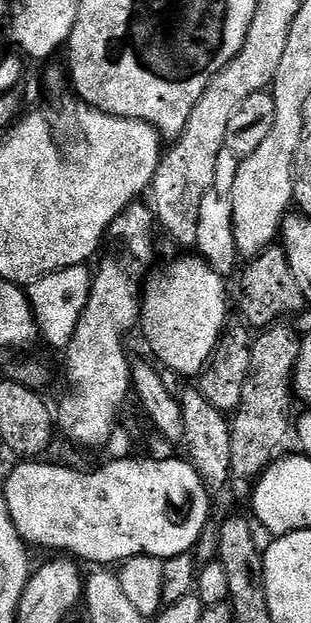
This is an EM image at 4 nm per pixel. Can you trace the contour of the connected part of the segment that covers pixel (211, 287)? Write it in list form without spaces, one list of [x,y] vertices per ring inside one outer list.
[[[202,255],[184,256],[187,256],[184,260],[173,261],[156,280],[146,281],[141,301],[141,332],[143,328],[143,336],[156,356],[154,359],[168,373],[198,377],[210,364],[211,355],[229,323],[227,284],[223,281],[226,280],[224,273],[207,263]]]

